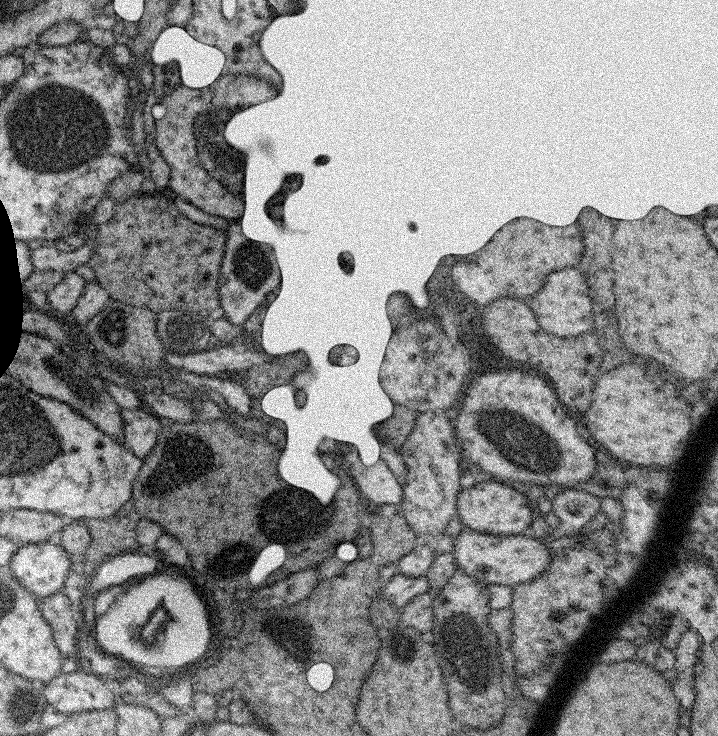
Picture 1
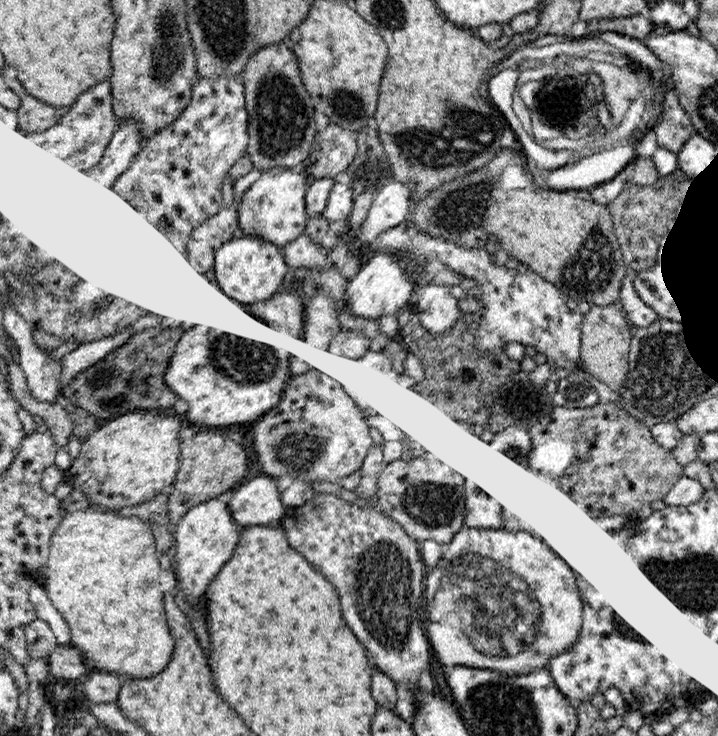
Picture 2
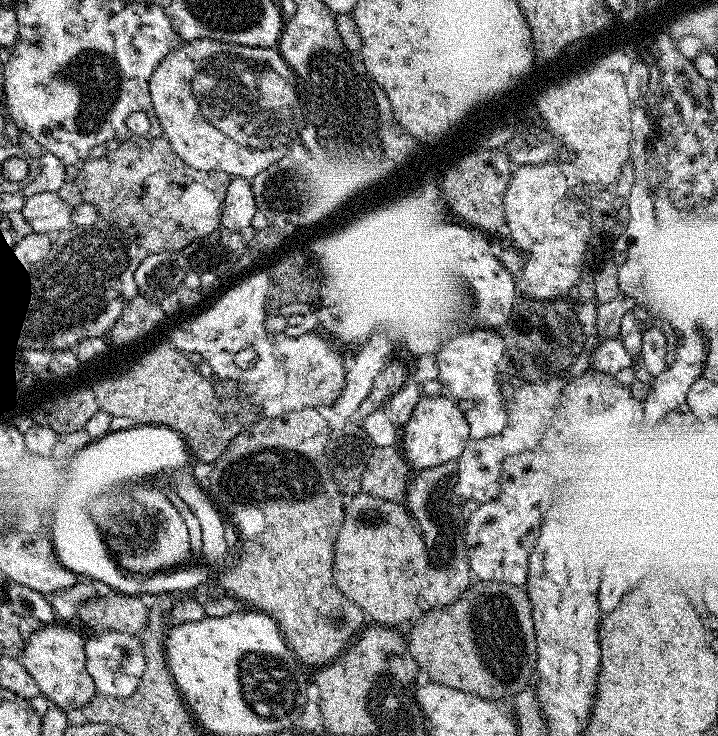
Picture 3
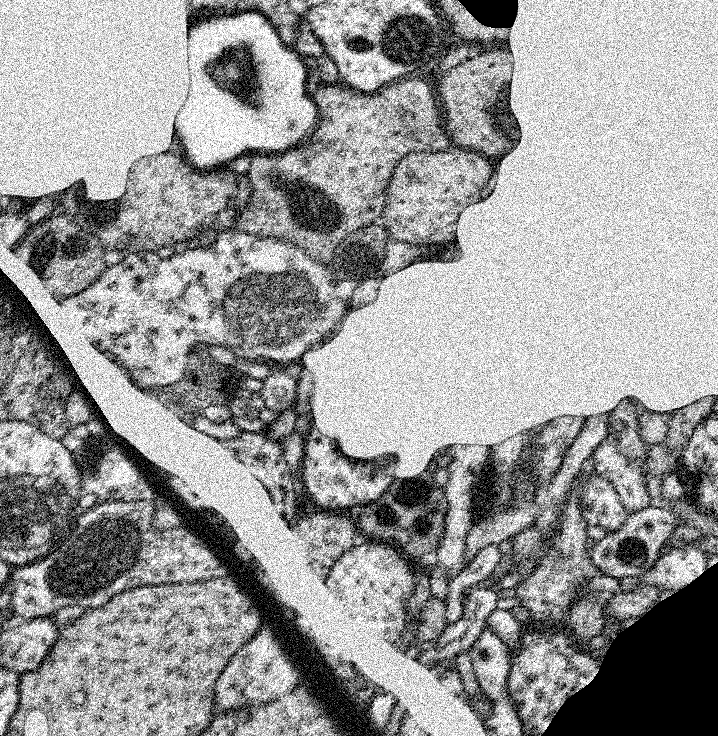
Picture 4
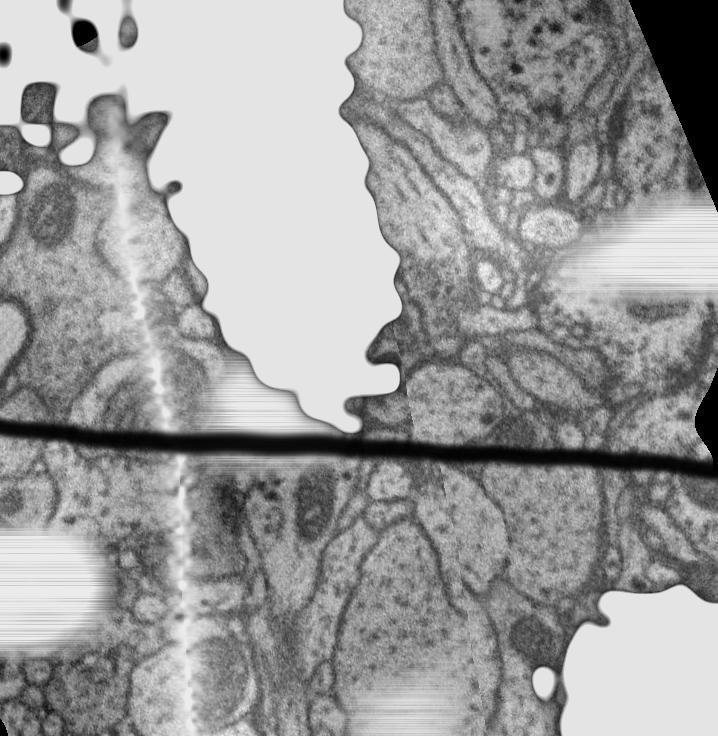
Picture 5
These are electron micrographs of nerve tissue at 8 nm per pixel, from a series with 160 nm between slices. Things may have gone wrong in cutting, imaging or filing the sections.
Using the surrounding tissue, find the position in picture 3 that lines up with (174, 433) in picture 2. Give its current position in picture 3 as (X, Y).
(512, 231)

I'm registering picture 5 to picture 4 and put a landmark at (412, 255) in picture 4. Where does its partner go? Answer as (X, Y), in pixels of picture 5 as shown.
(187, 271)

